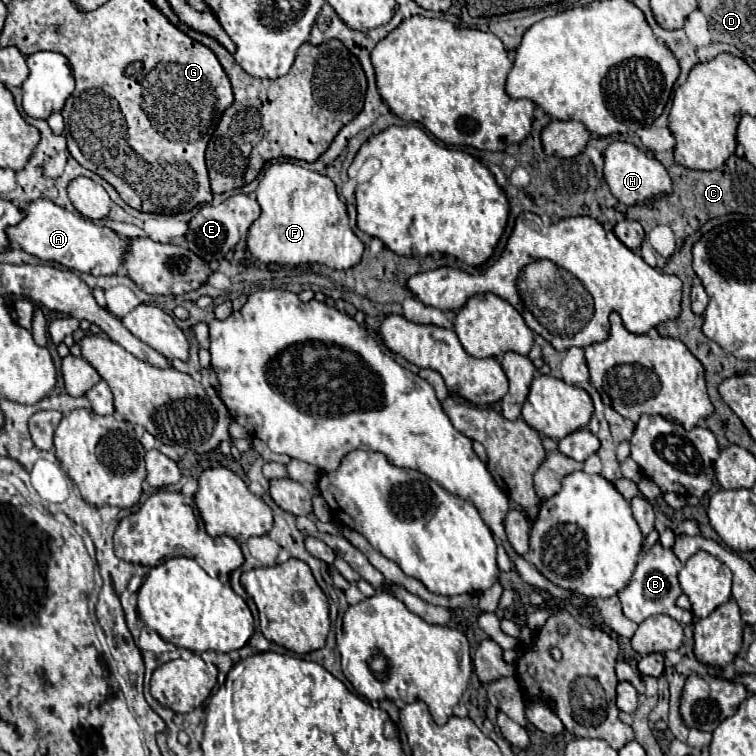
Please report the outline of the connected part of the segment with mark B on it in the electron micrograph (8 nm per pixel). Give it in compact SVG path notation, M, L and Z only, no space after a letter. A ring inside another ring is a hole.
M655 544L639 562L637 568L631 576L631 582L619 592L623 614L633 620L633 622L643 622L649 616L655 614L667 614L679 624L693 624L693 612L691 610L681 610L677 608L675 600L681 594L679 582L677 582L677 572L683 568L683 564L677 560L677 556L671 550L663 550L659 544Z

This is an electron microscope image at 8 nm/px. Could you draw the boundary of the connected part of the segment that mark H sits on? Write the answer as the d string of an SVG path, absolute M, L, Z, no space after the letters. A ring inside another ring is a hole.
M611 142L607 146L607 150L603 152L605 158L605 180L613 192L613 196L617 200L621 200L623 204L631 206L631 204L643 204L645 200L659 196L659 194L671 194L673 192L673 184L671 178L665 170L665 166L657 160L647 156L643 150L639 150L635 144L629 142Z

